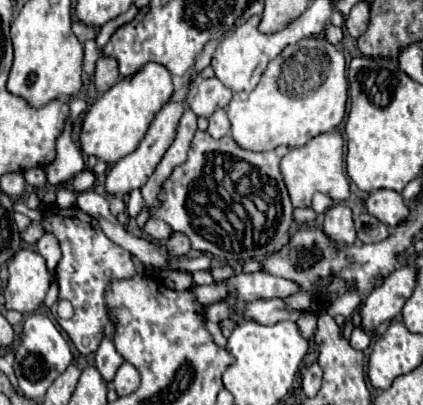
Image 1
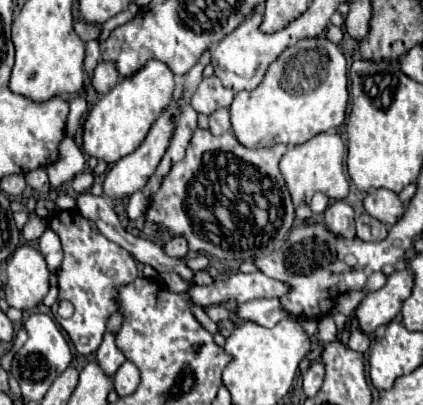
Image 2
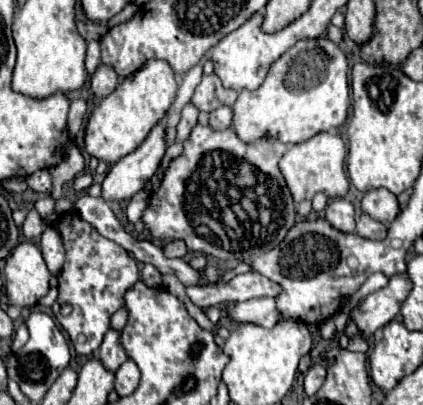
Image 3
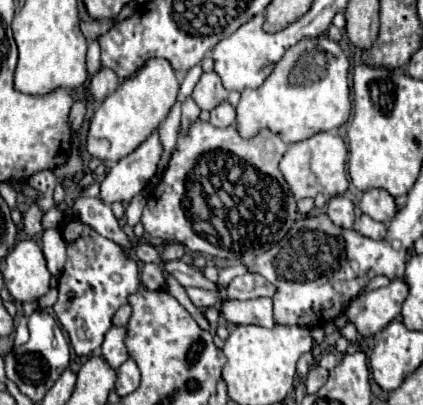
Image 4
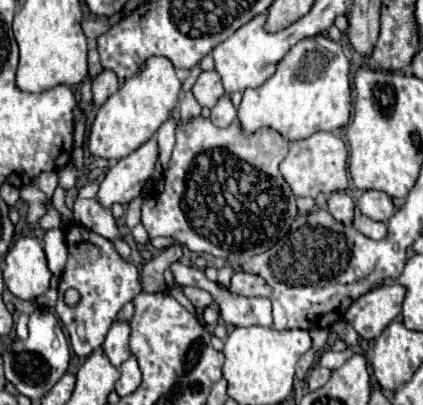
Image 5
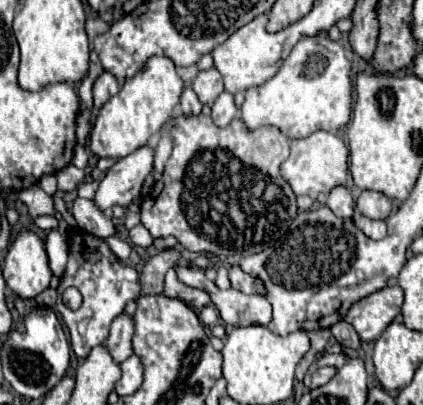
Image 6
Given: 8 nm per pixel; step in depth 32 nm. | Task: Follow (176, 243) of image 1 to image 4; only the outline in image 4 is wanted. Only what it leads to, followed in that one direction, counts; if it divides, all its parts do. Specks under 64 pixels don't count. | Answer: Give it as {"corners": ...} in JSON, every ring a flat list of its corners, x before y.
{"corners":[[170,242,170,244,166,244,164,248,162,248,162,256,164,256,164,260,174,260,174,258,182,258,184,256,184,244,180,244,180,242]]}

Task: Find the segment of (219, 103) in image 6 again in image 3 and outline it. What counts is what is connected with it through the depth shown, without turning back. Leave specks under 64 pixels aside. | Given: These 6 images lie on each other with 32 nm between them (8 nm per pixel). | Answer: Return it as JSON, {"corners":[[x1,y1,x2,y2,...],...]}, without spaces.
{"corners":[[224,106,224,108,218,108,210,114,210,126,214,130,226,130,232,126,232,108,230,106]]}

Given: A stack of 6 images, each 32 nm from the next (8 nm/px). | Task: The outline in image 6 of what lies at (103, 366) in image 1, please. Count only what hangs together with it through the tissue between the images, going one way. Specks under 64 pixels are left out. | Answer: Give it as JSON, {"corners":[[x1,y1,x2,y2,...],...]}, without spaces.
{"corners":[[122,314,112,322,110,334,104,342,104,346,108,348,108,352,116,364,122,364,126,358,132,356,130,340,132,340,132,318]]}

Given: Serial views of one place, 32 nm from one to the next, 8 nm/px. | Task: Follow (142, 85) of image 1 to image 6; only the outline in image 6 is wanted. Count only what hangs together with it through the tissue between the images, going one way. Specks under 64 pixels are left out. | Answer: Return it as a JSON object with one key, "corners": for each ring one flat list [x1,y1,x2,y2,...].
{"corners":[[152,56,146,68,134,78,128,78,120,92,100,108,90,132,90,150,98,158,120,160,144,146,170,120,176,104,180,102,182,88,184,82,176,74,172,60,166,56]]}

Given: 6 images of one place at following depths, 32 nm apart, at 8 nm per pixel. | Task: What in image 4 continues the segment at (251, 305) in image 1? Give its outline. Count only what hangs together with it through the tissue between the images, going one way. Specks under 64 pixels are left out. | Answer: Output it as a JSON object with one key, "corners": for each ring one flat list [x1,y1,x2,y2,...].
{"corners":[[272,298,252,300,224,300,222,314,234,324,258,324,264,328,274,326,274,304]]}

